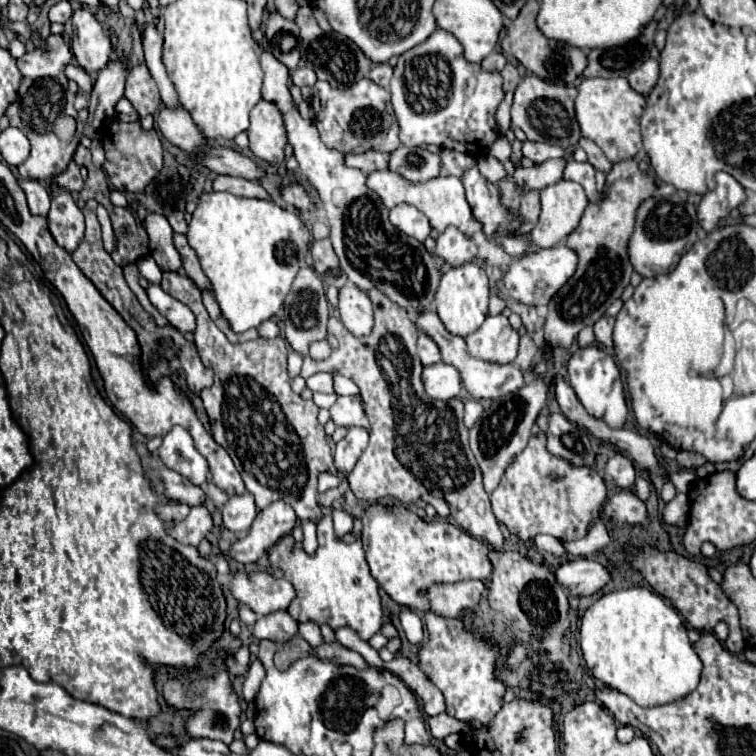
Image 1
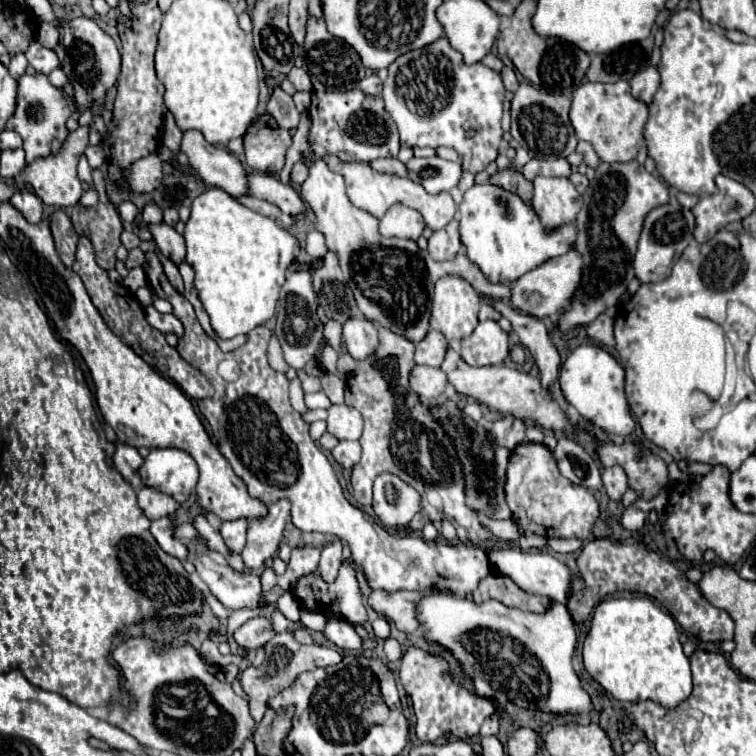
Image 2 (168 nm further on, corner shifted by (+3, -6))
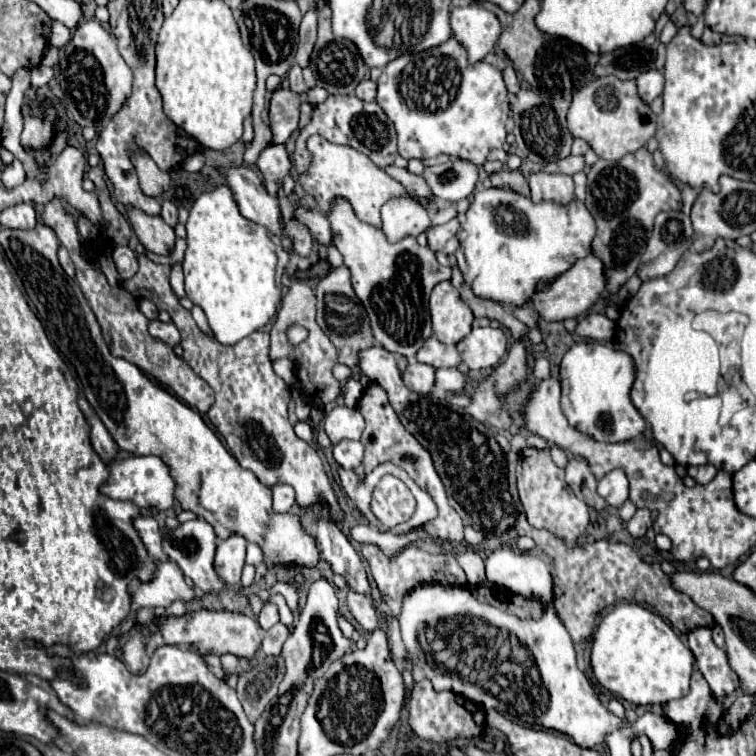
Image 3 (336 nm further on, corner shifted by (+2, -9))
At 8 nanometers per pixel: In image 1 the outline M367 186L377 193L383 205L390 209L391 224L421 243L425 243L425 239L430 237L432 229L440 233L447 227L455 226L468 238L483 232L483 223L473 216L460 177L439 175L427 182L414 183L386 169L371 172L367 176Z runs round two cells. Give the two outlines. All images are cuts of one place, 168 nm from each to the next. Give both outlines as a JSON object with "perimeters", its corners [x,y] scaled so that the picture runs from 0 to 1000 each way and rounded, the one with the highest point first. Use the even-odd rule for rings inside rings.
{"perimeters":[[[[515,224],[491,228],[485,233],[485,246],[499,255],[507,271],[519,276],[525,270],[544,270],[553,275],[570,296],[571,303],[578,307],[587,307],[591,300],[604,300],[614,312],[623,315],[626,310],[639,307],[639,295],[634,294],[623,278],[623,271],[618,267],[616,253],[608,234],[581,231],[558,242],[541,241],[533,234],[516,228]]],[[[525,270],[516,276],[515,292],[525,304],[557,321],[562,321],[562,316],[569,313],[567,308],[571,306],[565,286],[544,270]]]]}

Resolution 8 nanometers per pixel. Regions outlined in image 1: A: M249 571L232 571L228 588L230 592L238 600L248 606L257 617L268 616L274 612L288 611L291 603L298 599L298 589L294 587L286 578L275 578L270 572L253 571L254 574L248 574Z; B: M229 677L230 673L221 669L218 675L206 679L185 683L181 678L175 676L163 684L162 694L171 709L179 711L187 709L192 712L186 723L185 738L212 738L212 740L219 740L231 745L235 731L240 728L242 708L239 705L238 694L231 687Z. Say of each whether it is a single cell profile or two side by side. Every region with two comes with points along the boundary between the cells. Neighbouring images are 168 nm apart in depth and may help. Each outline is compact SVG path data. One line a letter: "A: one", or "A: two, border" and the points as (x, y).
A: one
B: one

